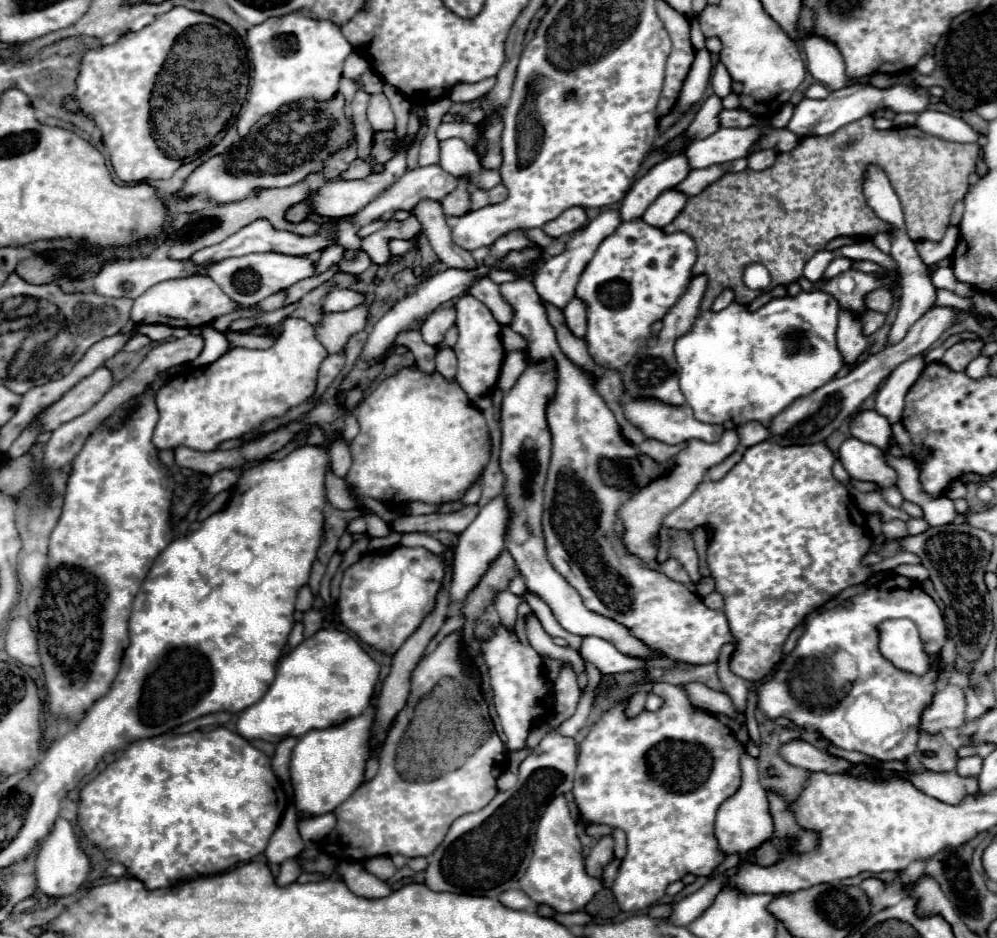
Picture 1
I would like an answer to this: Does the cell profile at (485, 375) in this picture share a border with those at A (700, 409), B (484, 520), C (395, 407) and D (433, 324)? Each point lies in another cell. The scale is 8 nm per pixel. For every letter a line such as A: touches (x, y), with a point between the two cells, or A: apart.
A: apart
B: apart
C: touches (463, 391)
D: touches (455, 314)

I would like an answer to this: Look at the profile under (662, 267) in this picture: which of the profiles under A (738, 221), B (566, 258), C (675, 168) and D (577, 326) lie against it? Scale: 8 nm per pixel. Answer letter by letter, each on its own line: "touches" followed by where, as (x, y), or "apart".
A: touches (694, 243)
B: touches (592, 256)
C: touches (632, 220)
D: touches (586, 314)

